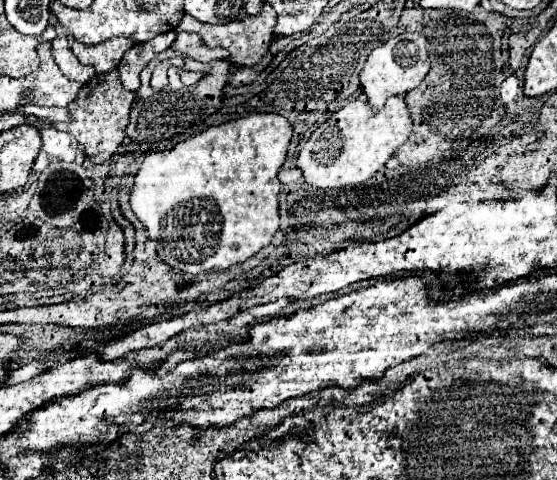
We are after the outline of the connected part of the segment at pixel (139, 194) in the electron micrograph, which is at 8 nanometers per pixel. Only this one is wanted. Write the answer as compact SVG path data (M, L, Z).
M251 114L247 118L239 118L239 120L231 120L219 126L211 126L209 130L195 134L183 142L179 142L173 150L165 150L165 152L151 152L139 166L133 188L129 192L129 204L131 210L135 212L137 220L145 226L149 240L157 242L157 256L161 262L169 264L171 268L185 272L185 274L201 274L201 272L221 272L233 264L241 264L247 258L251 258L253 254L257 254L263 246L267 246L273 238L273 234L279 228L279 210L277 210L277 194L281 188L281 182L277 180L277 172L285 162L285 154L287 154L287 146L291 140L291 124L287 122L287 118L279 116L279 114Z

